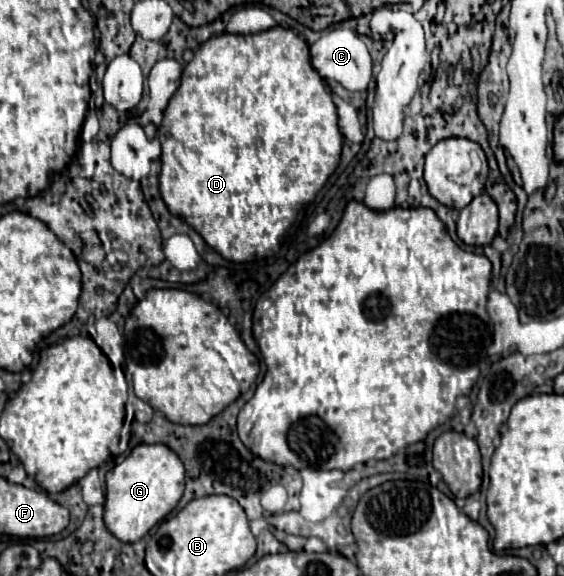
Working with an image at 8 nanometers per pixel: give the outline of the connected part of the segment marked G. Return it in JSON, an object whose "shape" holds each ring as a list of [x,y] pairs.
{"shape":[[[137,445],[123,463],[115,465],[105,475],[105,515],[103,515],[105,527],[119,541],[135,543],[143,535],[147,535],[153,525],[163,521],[175,509],[177,501],[183,495],[183,489],[185,489],[185,469],[183,469],[183,463],[179,461],[179,457],[175,453],[171,453],[171,449],[167,449],[165,445]]]}

